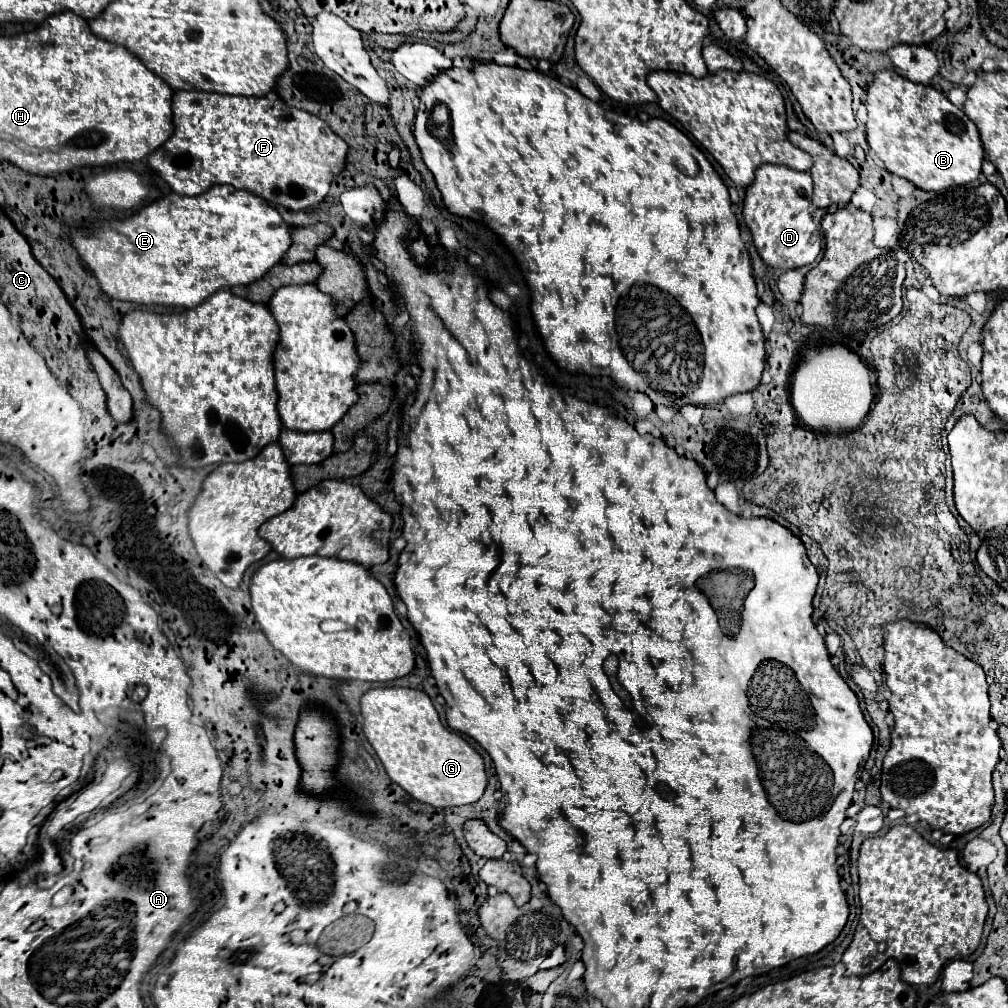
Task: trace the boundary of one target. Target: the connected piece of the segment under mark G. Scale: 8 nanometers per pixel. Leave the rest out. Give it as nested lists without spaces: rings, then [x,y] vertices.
[[[384,686],[368,690],[360,704],[368,742],[376,750],[388,776],[414,800],[436,808],[466,806],[480,800],[488,784],[484,760],[460,734],[442,726],[426,692]]]

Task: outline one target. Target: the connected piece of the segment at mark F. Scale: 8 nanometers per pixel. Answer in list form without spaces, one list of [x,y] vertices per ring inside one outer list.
[[[176,90],[174,92],[174,134],[148,156],[148,164],[182,196],[198,196],[214,184],[232,184],[238,190],[250,190],[274,206],[288,210],[306,210],[320,204],[332,180],[344,170],[348,144],[336,136],[324,120],[292,108],[282,100],[270,98],[244,98],[224,96],[200,90]]]

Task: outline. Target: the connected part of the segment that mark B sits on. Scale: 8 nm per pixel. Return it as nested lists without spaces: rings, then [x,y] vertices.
[[[882,70],[876,74],[874,82],[868,88],[866,96],[866,110],[868,110],[868,144],[884,162],[886,170],[892,174],[910,180],[916,188],[928,192],[940,192],[950,186],[962,186],[974,182],[982,172],[984,162],[984,148],[978,136],[976,124],[964,114],[962,108],[954,106],[942,92],[932,86],[916,84],[904,80],[894,70]]]

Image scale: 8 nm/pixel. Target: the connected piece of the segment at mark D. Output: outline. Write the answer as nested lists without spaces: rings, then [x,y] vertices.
[[[764,164],[756,170],[756,180],[746,188],[744,220],[752,234],[760,258],[780,270],[792,270],[812,264],[822,248],[822,234],[810,216],[812,178],[808,172],[798,172],[786,166]]]

